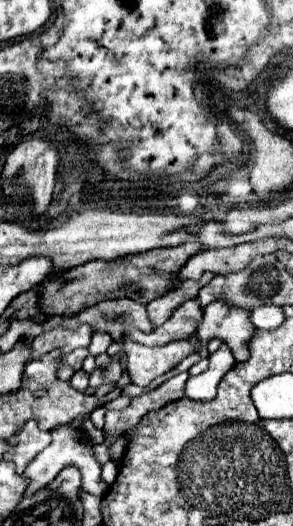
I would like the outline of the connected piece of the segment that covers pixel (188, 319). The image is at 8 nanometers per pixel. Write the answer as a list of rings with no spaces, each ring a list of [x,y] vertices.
[[[186,300],[172,316],[170,320],[166,320],[162,326],[154,328],[150,334],[138,332],[136,328],[126,328],[126,338],[144,344],[144,346],[162,346],[174,340],[186,340],[192,334],[196,334],[200,320],[202,320],[202,306],[200,302],[194,300]]]

